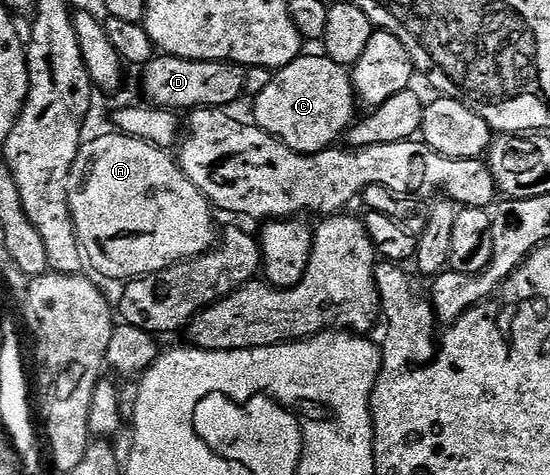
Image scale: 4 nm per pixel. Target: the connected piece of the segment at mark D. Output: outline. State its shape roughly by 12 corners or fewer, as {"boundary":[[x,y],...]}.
{"boundary":[[159,53],[145,101],[163,110],[230,108],[246,89],[235,62]]}

